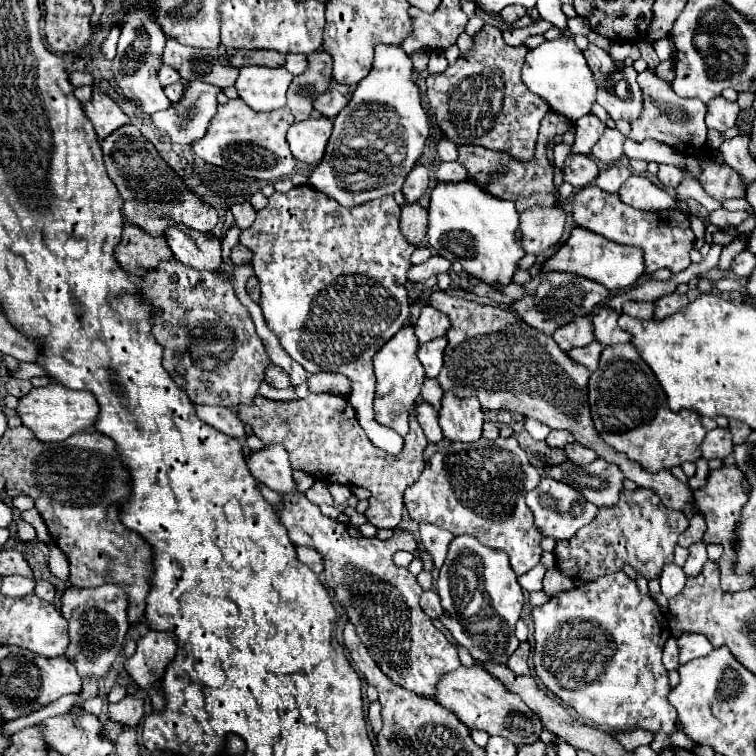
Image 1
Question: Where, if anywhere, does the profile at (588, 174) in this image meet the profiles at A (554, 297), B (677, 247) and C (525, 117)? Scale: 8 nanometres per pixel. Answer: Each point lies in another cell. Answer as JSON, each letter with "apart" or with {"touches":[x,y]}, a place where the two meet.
{"A":"apart","B":{"touches":[584,186]},"C":"apart"}

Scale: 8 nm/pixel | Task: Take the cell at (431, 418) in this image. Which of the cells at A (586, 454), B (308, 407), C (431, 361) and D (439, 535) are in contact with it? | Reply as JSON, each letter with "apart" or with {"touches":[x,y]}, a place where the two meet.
{"A":"apart","B":{"touches":[420,426]},"C":"apart","D":"apart"}

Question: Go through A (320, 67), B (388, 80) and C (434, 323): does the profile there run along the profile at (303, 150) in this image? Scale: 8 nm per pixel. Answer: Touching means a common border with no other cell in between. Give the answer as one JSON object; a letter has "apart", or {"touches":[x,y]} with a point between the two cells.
{"A":{"touches":[302,120]},"B":{"touches":[326,145]},"C":"apart"}

